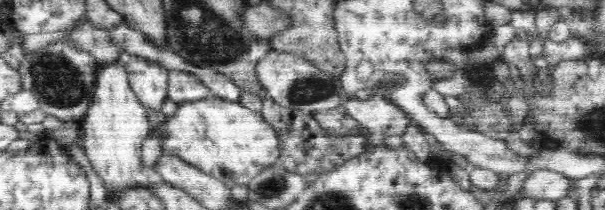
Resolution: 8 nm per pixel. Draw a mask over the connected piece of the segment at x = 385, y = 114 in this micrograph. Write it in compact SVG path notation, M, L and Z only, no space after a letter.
M383 89L370 98L345 96L341 105L369 132L369 146L380 146L389 135L402 135L413 121L397 104L383 97Z

